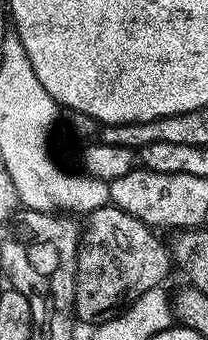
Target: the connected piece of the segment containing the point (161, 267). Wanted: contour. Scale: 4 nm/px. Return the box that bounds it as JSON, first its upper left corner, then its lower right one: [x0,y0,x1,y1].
[74,204,174,324]

